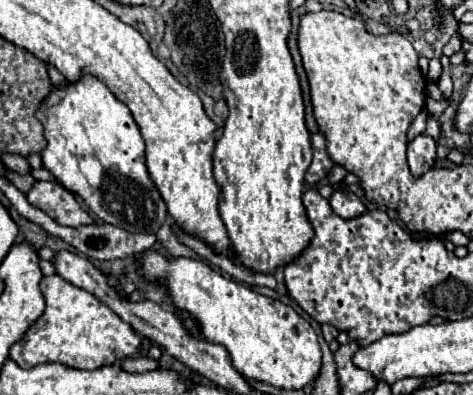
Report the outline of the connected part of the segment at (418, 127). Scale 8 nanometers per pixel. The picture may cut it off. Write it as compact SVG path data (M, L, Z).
M422 109L422 111L418 113L418 117L412 121L410 129L408 129L408 139L414 139L416 135L424 133L424 129L426 129L426 119L428 119L428 111Z

